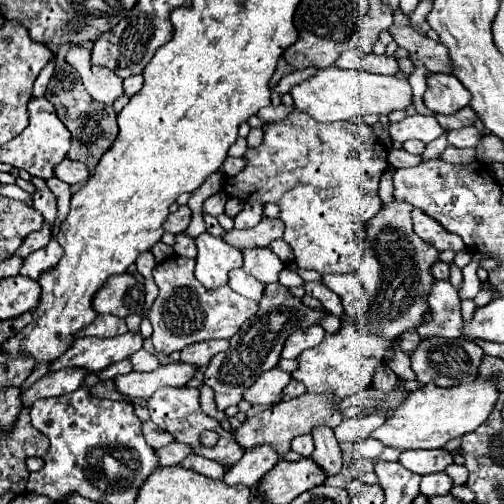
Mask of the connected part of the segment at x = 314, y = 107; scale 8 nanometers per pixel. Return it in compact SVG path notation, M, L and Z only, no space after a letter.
M334 65L318 69L316 75L294 85L290 89L290 95L294 99L296 109L308 113L312 119L320 123L334 123L358 115L368 115L368 113L388 115L390 111L396 109L404 111L412 103L412 87L408 79L384 77L384 75L364 73L364 71L346 71Z

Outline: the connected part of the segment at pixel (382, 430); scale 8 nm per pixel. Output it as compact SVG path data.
M474 379L470 383L462 383L450 389L442 389L436 385L422 385L420 389L412 391L408 401L400 405L400 409L394 409L382 427L374 429L370 433L372 439L380 441L386 447L396 447L402 451L408 449L440 449L450 439L462 437L464 433L474 431L478 425L482 425L494 403L498 399L496 383L488 379Z

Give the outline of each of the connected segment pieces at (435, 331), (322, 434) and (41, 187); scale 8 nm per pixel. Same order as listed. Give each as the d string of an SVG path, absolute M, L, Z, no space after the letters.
M436 281L428 297L428 303L430 303L432 319L428 323L422 323L416 329L420 339L460 337L460 327L462 327L460 297L458 297L458 291L450 285L450 281Z
M324 425L316 427L312 431L312 439L314 439L314 451L310 457L316 461L316 465L322 469L326 477L338 475L342 469L342 451L332 429Z
M34 177L34 179L32 179L32 185L36 187L36 189L34 189L34 195L32 195L34 207L36 207L36 209L42 213L42 217L50 223L52 230L54 219L56 219L56 199L54 199L54 195L50 193L50 189L46 187L46 181L44 181L44 179Z

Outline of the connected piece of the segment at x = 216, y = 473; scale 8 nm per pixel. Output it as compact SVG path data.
M190 453L180 465L186 467L186 469L196 471L196 473L200 473L200 475L206 475L206 477L210 477L210 479L222 479L222 475L224 475L224 467L222 467L218 461L212 461L212 459L194 455L194 453Z

